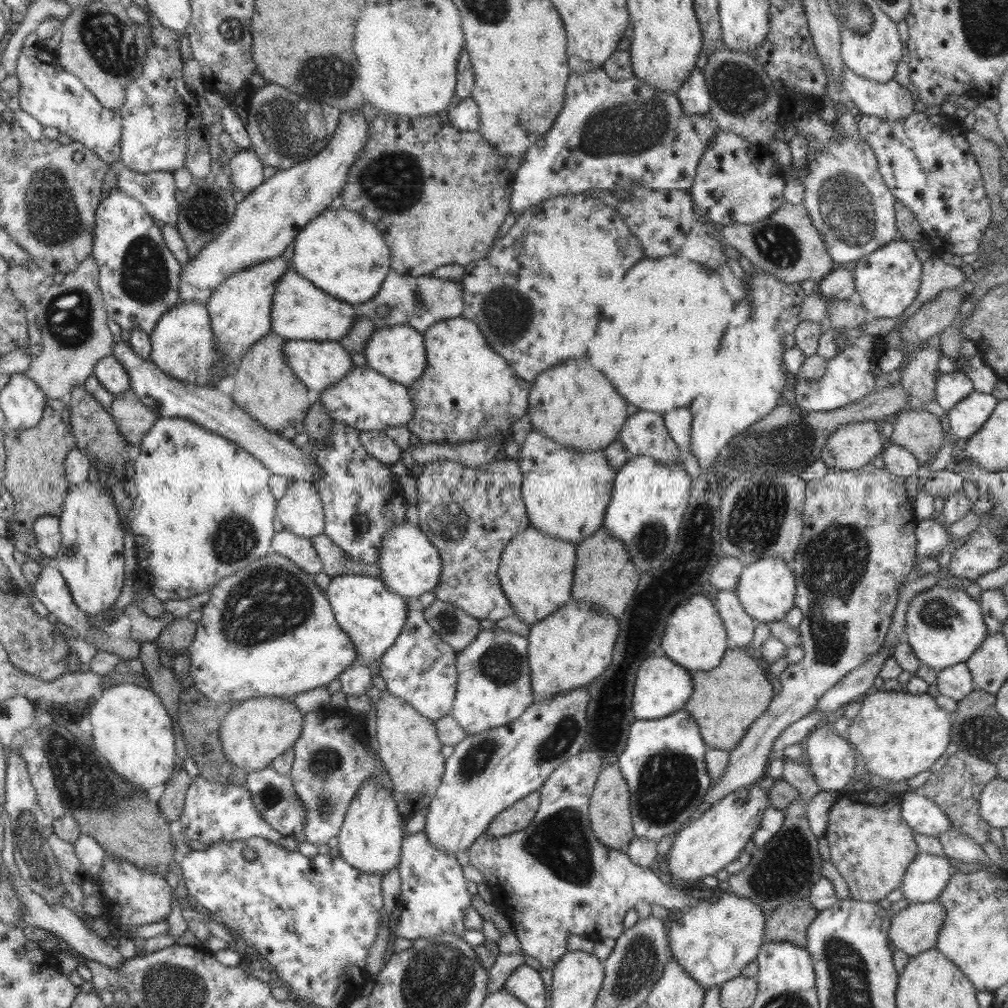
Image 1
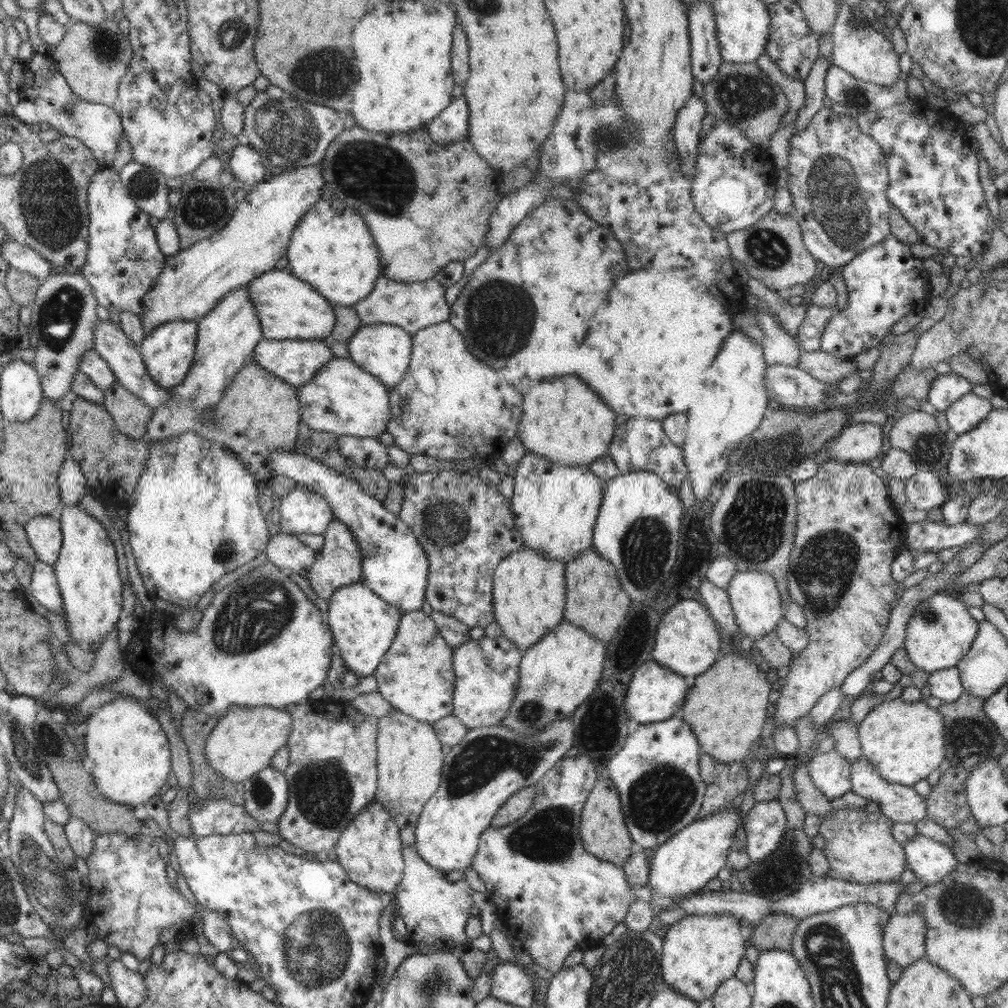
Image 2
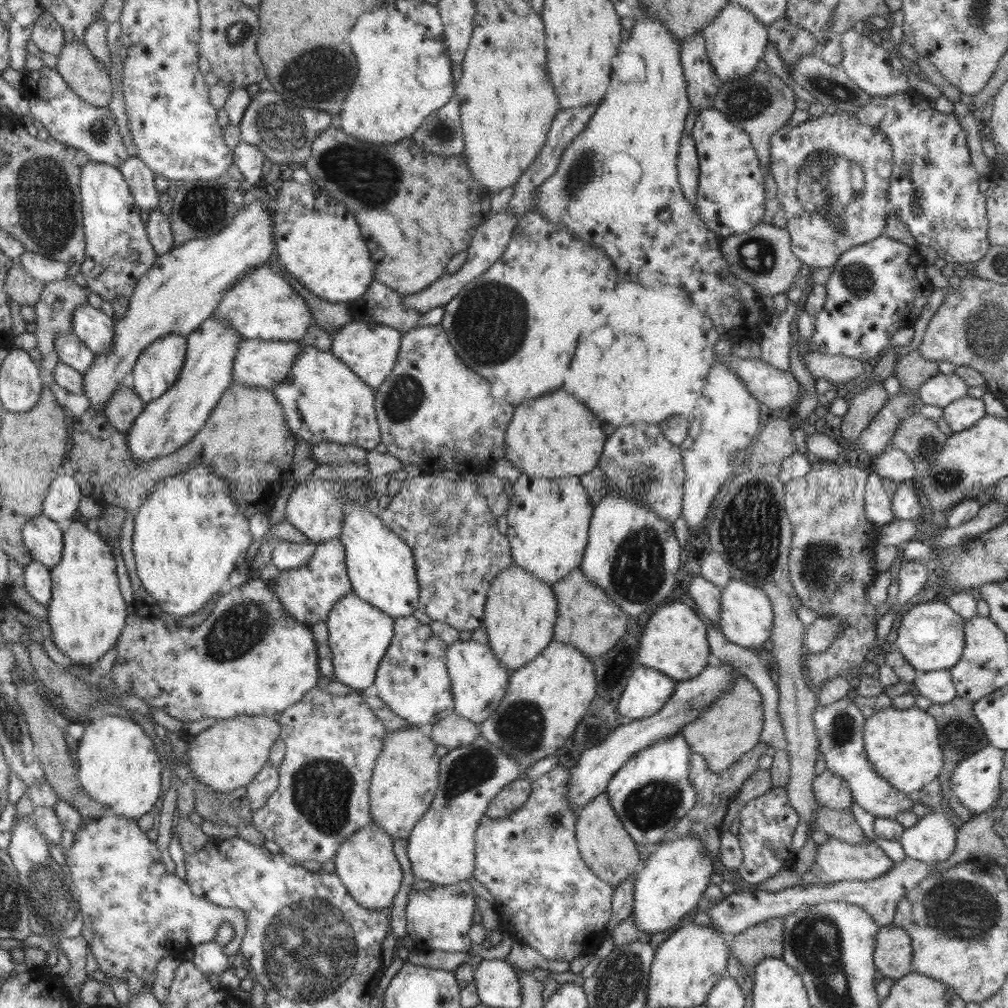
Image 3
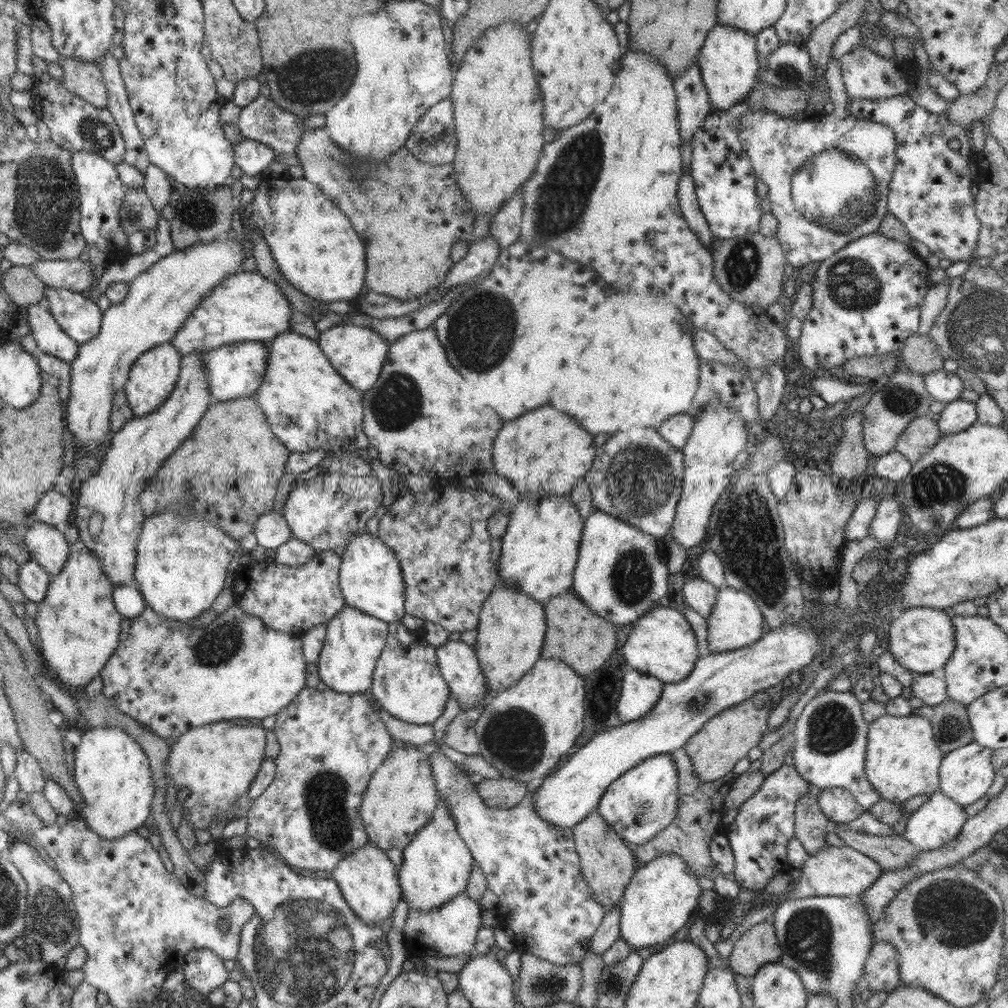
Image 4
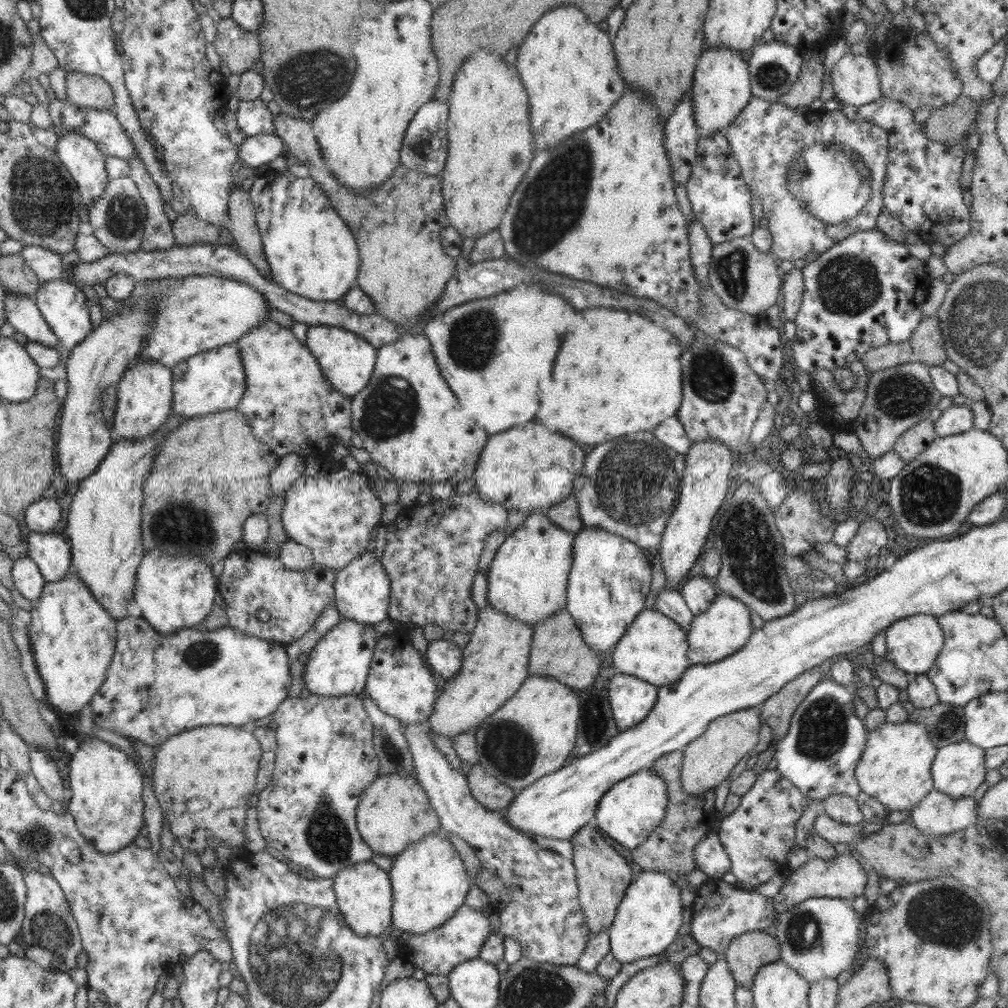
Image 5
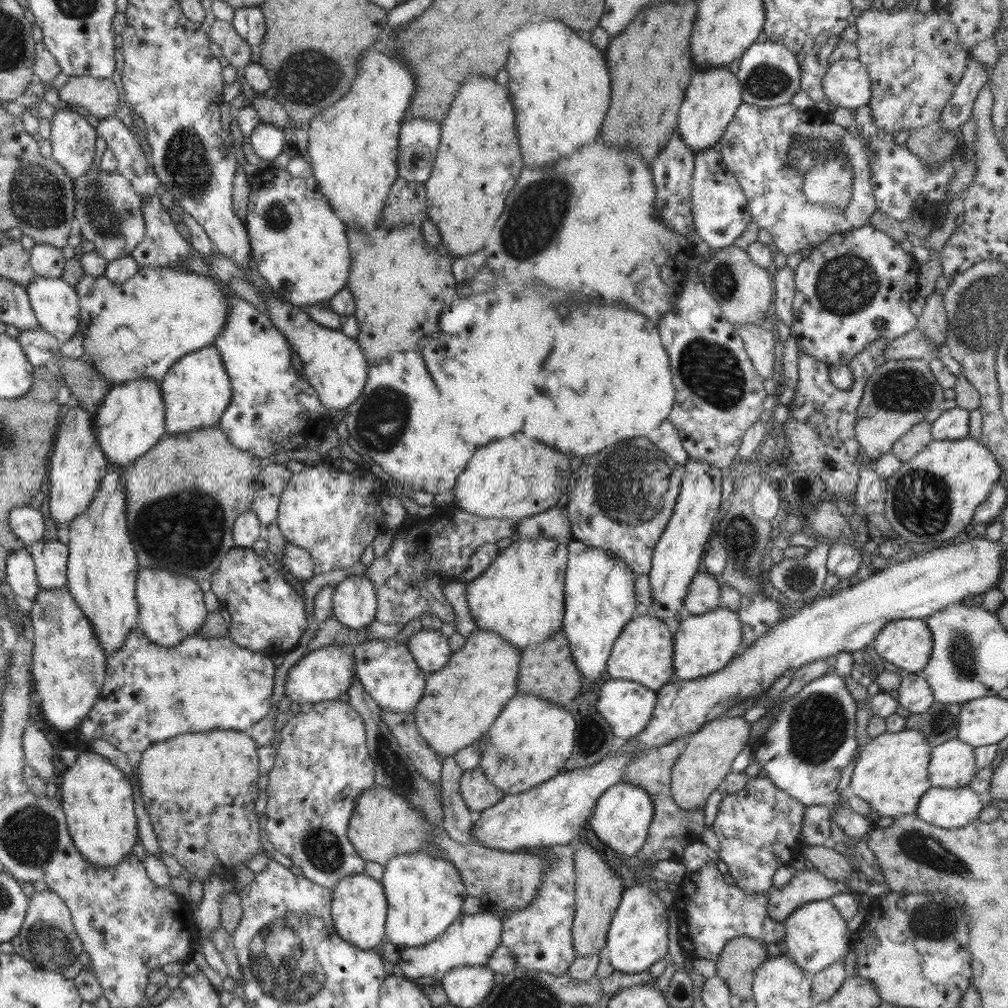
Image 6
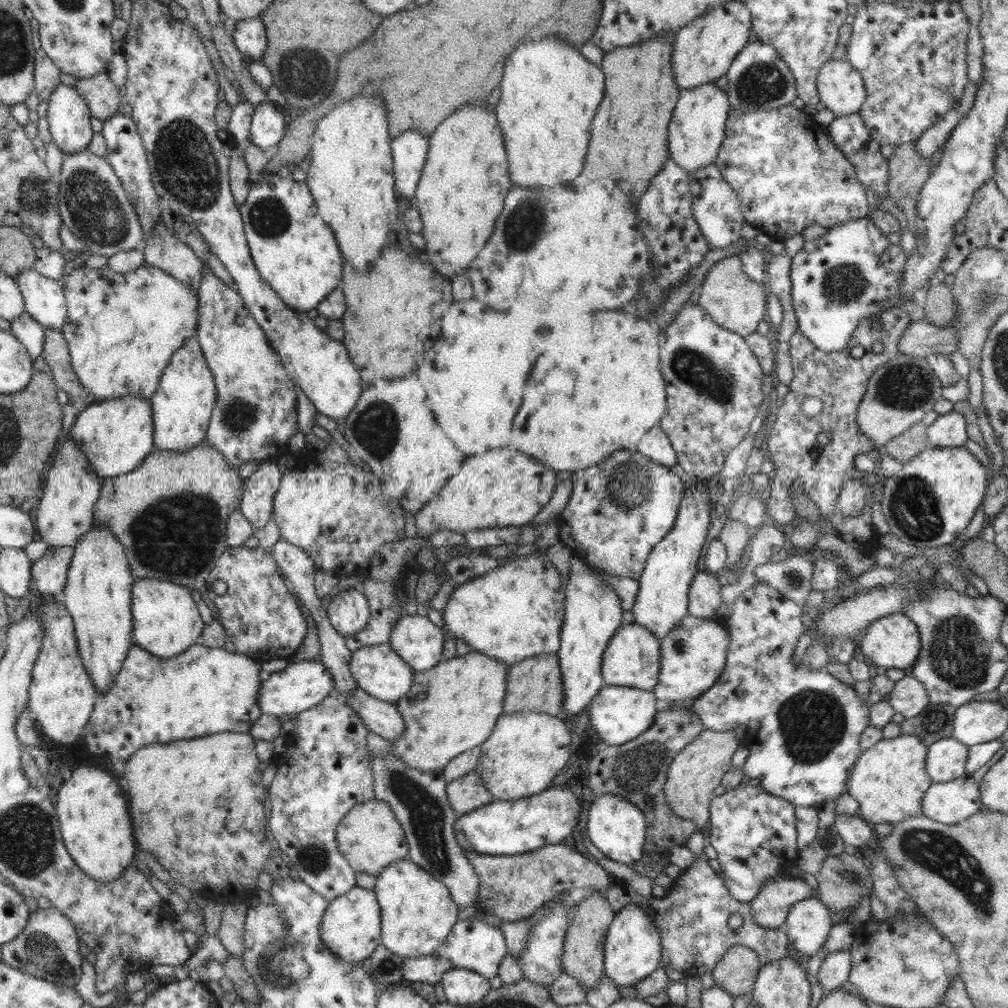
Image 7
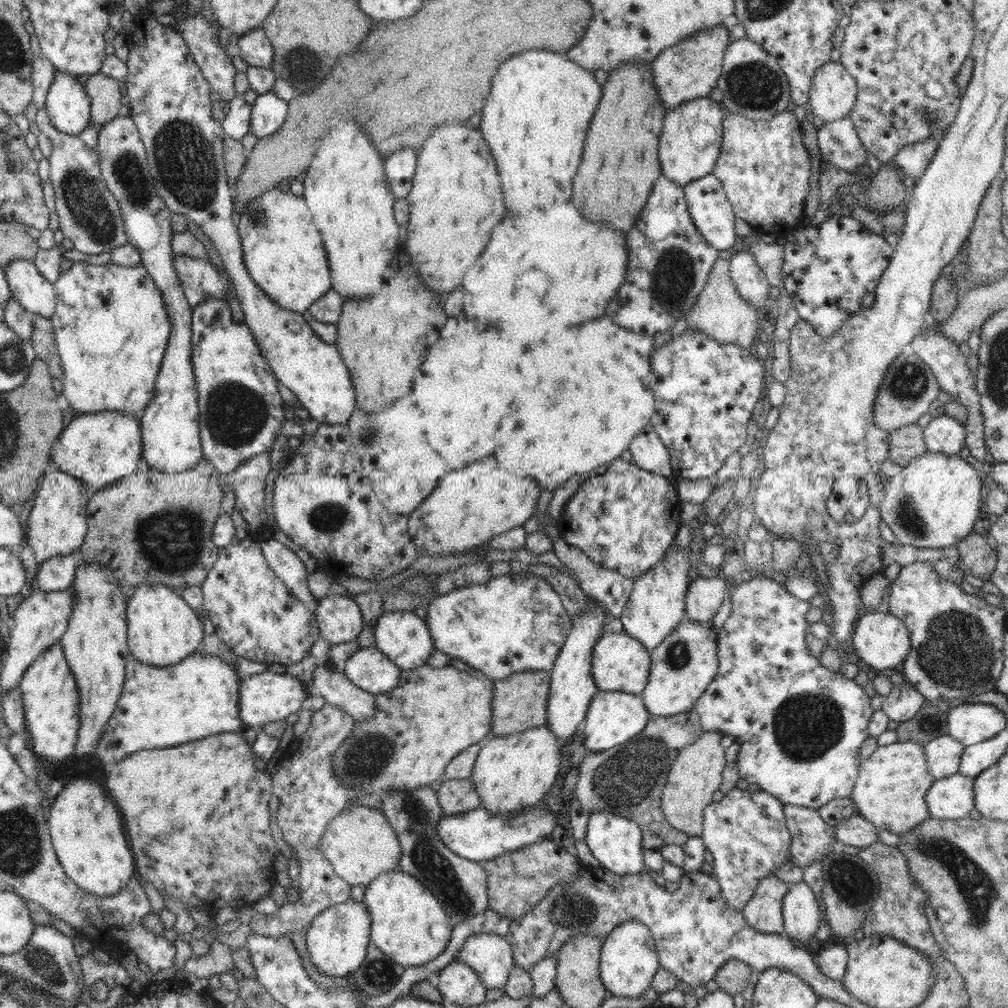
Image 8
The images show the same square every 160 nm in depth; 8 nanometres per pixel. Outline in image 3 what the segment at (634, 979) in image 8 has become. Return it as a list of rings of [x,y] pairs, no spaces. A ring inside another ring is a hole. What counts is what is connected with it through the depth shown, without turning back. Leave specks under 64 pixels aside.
[[[684,836],[662,842],[644,862],[644,868],[634,878],[634,923],[642,935],[664,932],[697,908],[714,870],[711,856],[706,854],[705,844],[698,836]]]

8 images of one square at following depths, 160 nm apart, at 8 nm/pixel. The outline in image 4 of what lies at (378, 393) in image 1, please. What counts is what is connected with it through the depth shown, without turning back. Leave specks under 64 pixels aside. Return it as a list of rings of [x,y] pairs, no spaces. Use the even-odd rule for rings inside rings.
[[[286,331],[264,343],[269,352],[267,370],[261,386],[256,389],[252,397],[258,409],[266,415],[266,421],[270,424],[274,437],[292,453],[315,449],[358,453],[361,449],[368,449],[370,441],[363,431],[364,392],[345,382],[343,376],[338,374],[322,352],[319,343],[294,331]]]

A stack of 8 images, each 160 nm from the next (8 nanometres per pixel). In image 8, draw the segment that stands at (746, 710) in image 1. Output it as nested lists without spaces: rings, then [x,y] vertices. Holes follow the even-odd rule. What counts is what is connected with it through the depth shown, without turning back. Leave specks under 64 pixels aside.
[[[703,731],[694,744],[689,744],[678,753],[669,770],[662,791],[661,809],[670,826],[689,837],[701,836],[704,809],[712,802],[714,792],[722,784],[723,768],[727,763],[724,759],[725,748],[720,745],[723,737],[724,734],[720,732]]]

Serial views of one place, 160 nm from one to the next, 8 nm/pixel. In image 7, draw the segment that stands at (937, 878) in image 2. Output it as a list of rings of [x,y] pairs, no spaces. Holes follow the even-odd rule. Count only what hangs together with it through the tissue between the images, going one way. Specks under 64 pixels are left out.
[[[972,776],[933,782],[922,799],[923,815],[942,824],[961,823],[983,807],[979,785]]]

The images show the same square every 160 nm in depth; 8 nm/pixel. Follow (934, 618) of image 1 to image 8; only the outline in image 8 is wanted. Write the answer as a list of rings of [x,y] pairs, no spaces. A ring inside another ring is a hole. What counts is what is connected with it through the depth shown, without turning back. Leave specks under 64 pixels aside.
[[[874,611],[866,613],[858,619],[854,634],[852,636],[851,646],[854,647],[855,653],[859,660],[865,662],[866,667],[876,670],[891,668],[903,664],[908,652],[910,652],[911,640],[906,625],[897,616],[885,611]]]

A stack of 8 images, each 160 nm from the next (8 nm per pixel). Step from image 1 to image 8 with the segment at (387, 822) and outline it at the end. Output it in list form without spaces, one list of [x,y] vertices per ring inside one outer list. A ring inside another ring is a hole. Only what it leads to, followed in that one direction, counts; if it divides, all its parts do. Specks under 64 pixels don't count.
[[[348,900],[320,912],[307,928],[306,945],[312,964],[328,976],[346,976],[354,972],[366,958],[370,940],[370,911],[364,902]]]

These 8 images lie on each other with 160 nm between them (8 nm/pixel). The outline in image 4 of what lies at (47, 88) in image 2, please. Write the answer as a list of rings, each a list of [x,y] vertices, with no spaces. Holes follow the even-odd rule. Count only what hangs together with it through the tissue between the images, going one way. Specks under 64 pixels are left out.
[[[54,79],[42,83],[38,81],[32,91],[36,110],[42,122],[51,132],[50,139],[66,150],[88,151],[99,154],[112,164],[120,164],[125,157],[125,142],[119,126],[110,111],[92,106],[79,96],[72,94],[62,83],[62,79]]]

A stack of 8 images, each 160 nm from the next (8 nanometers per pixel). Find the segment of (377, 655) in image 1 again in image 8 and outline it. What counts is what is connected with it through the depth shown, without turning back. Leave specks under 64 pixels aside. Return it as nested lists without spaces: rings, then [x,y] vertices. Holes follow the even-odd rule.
[[[269,670],[243,679],[238,694],[239,715],[244,728],[262,727],[268,722],[284,721],[290,714],[307,707],[311,698],[310,694],[306,693],[304,684],[295,676],[281,675]]]

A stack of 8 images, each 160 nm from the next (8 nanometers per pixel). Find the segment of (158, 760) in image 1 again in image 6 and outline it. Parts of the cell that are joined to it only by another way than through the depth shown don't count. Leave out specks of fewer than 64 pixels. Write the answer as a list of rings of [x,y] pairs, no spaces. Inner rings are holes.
[[[84,751],[76,757],[74,766],[63,772],[61,807],[63,808],[67,829],[78,852],[90,863],[100,866],[116,866],[127,854],[132,853],[132,846],[138,842],[136,815],[132,785],[128,777],[110,761],[98,753]]]

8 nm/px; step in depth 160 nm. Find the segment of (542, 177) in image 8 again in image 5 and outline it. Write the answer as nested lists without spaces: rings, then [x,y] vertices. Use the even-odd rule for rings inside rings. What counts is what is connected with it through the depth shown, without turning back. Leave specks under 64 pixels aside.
[[[560,6],[552,12],[546,12],[532,28],[532,34],[526,36],[516,56],[516,68],[528,95],[535,150],[548,151],[569,136],[598,124],[623,95],[625,82],[618,70],[611,37],[607,31],[602,31],[598,23],[590,22],[574,6]]]

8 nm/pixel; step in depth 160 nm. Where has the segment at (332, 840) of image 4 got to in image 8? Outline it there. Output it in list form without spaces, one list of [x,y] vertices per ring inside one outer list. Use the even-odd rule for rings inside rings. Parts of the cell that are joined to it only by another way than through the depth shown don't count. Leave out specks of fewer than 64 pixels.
[[[325,703],[319,710],[312,711],[314,713],[312,714],[310,727],[300,736],[300,740],[294,746],[290,746],[290,758],[284,760],[280,764],[280,769],[271,777],[273,795],[280,800],[277,823],[282,831],[284,840],[288,845],[292,846],[297,856],[300,869],[298,881],[300,882],[302,894],[300,894],[300,902],[285,904],[278,910],[276,915],[270,916],[254,913],[250,922],[250,930],[260,936],[278,937],[284,936],[288,932],[297,933],[304,930],[304,928],[306,929],[306,926],[310,925],[320,912],[336,904],[342,904],[351,900],[352,887],[346,881],[342,881],[334,872],[331,862],[326,860],[321,850],[319,850],[319,840],[322,838],[330,820],[338,816],[346,808],[348,802],[352,802],[352,800],[356,802],[363,795],[357,794],[349,786],[343,786],[333,771],[333,752],[354,730],[355,720],[346,711],[330,703]]]

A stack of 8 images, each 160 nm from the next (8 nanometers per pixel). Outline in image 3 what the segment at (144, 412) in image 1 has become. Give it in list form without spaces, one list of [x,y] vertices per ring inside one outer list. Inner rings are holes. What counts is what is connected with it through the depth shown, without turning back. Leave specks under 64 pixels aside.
[[[119,385],[114,394],[106,401],[103,412],[115,430],[126,434],[134,426],[134,420],[138,418],[145,405],[134,389]]]

